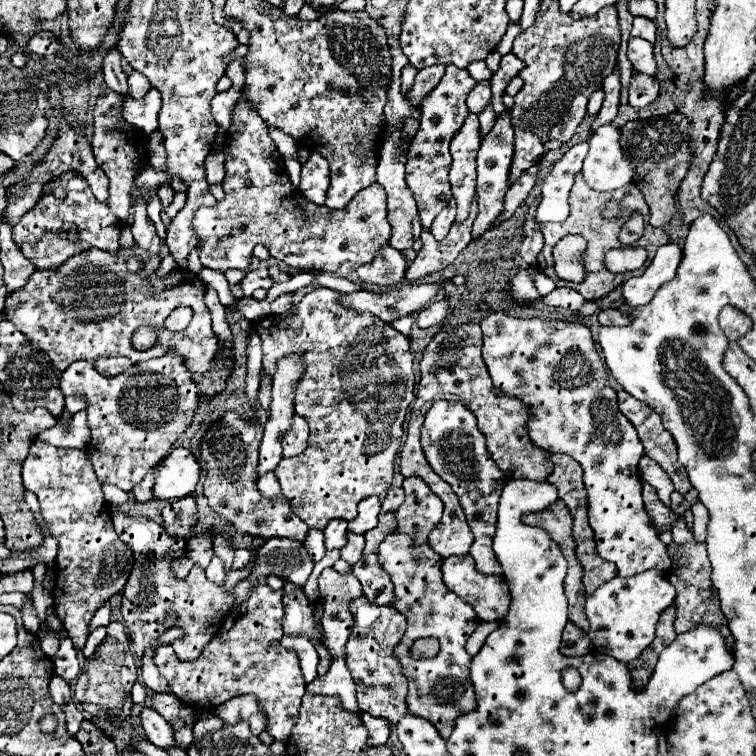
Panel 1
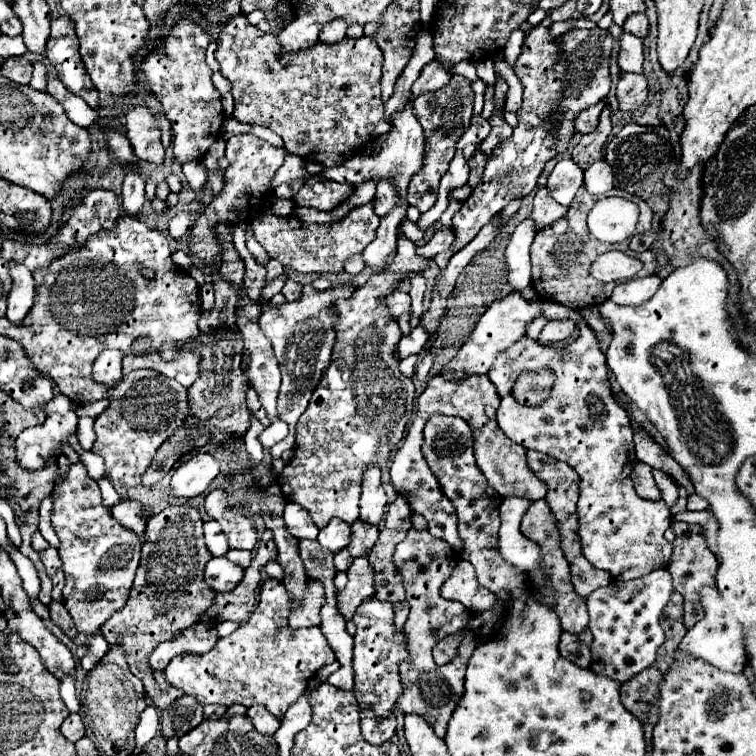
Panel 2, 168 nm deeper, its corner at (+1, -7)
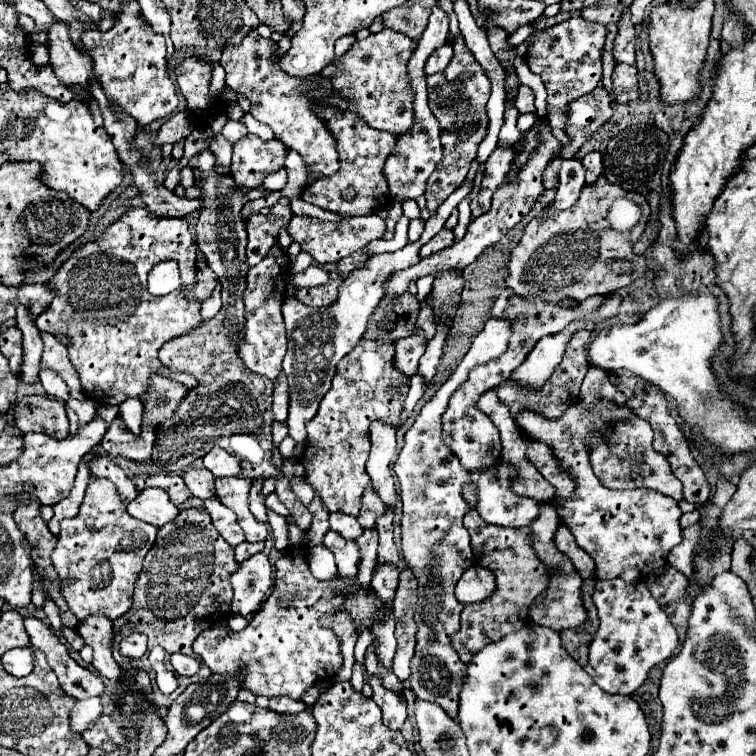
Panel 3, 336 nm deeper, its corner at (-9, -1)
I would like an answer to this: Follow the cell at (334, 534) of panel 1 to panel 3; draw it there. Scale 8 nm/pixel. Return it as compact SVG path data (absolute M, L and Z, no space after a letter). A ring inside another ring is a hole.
M330 513L330 529L336 533L342 533L342 537L348 539L358 539L362 535L362 527L352 515L342 515L342 513Z

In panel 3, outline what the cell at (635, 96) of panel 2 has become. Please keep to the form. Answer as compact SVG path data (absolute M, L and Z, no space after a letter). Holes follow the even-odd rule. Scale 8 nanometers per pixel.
M616 65L612 73L612 93L618 103L634 101L640 95L638 89L638 71L634 65Z

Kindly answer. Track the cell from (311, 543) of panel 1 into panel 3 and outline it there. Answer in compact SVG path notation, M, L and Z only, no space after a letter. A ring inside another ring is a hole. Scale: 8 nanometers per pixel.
M294 477L294 479L290 481L290 485L292 485L292 491L298 495L298 499L300 499L304 505L310 505L310 501L312 501L312 497L314 497L312 485L310 485L304 477Z

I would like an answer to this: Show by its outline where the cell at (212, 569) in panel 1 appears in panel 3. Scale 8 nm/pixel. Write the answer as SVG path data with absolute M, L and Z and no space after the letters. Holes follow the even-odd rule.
M258 553L250 557L250 561L238 565L238 571L230 577L230 583L234 589L232 613L250 617L254 611L258 611L266 591L272 587L272 567L268 557Z

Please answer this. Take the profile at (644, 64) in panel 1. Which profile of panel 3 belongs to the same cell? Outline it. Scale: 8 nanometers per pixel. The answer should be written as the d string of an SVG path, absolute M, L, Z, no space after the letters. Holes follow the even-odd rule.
M624 9L622 17L618 21L618 35L616 35L616 41L614 41L612 55L618 63L636 65L634 51L636 51L636 29L634 29L634 23L630 21L628 9Z

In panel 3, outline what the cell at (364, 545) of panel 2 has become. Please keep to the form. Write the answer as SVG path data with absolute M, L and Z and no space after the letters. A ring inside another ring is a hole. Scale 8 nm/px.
M368 485L362 493L362 507L360 507L360 513L358 513L358 523L364 527L364 529L372 529L376 525L376 519L386 511L386 505L382 503L382 499L378 497L376 489L372 485Z

